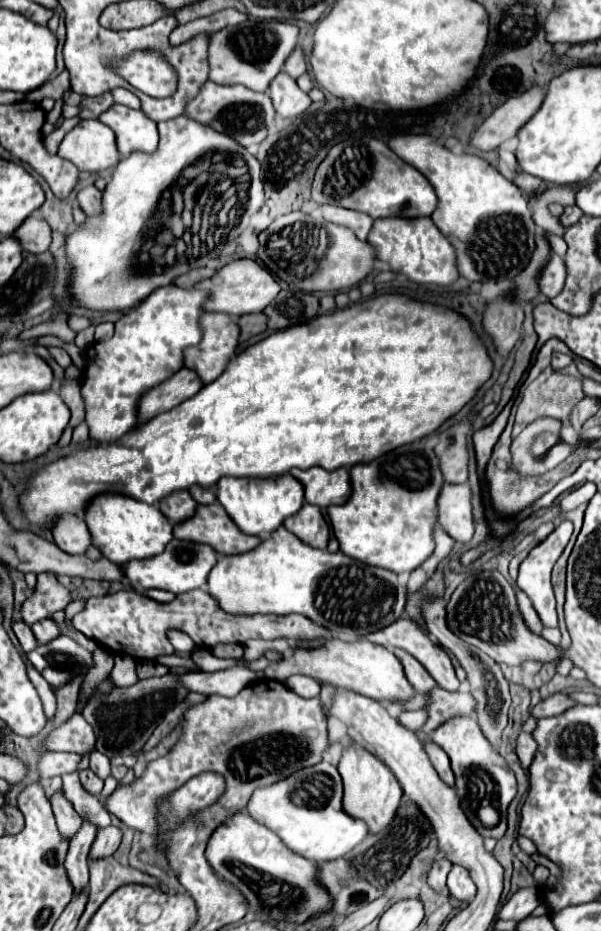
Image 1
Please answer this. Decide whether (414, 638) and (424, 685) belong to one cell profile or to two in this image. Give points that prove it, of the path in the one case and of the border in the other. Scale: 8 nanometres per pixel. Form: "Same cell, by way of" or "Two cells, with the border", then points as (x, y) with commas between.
Two cells, with the border (391, 649), (401, 648), (416, 658), (428, 670), (431, 677), (434, 678), (437, 687)

